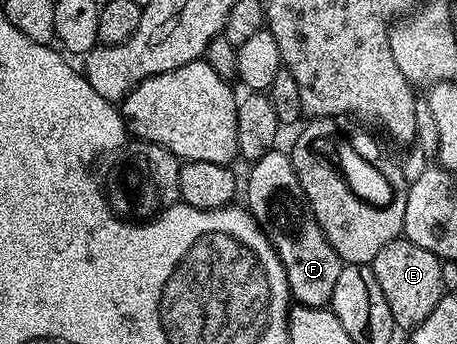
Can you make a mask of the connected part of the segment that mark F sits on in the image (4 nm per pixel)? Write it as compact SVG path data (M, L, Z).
M282 149L270 151L265 153L265 157L250 164L249 170L251 170L251 176L247 179L245 206L251 212L256 223L265 225L267 239L283 263L292 300L301 307L327 307L333 297L333 288L337 285L337 277L341 277L341 269L345 264L333 249L333 245L329 245L321 225L317 225L317 221L312 217L311 206L301 189L299 178L291 164L290 154Z

